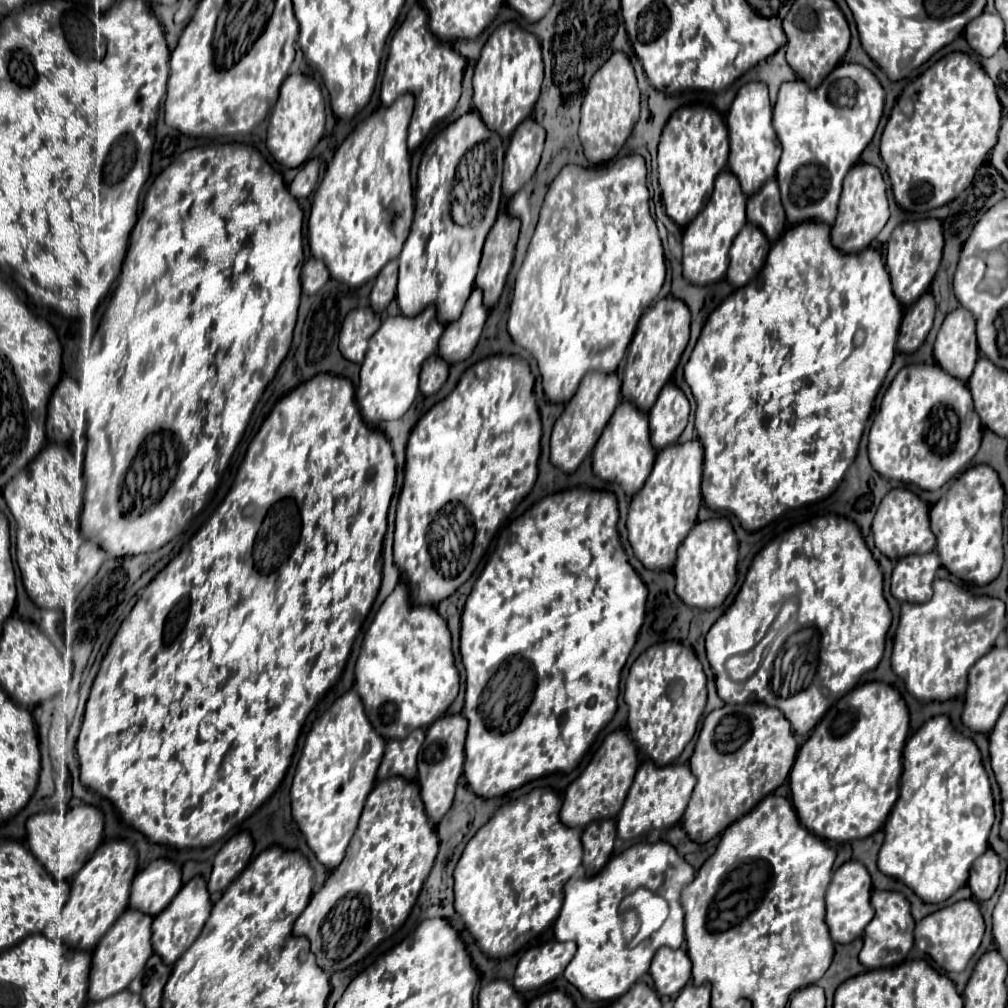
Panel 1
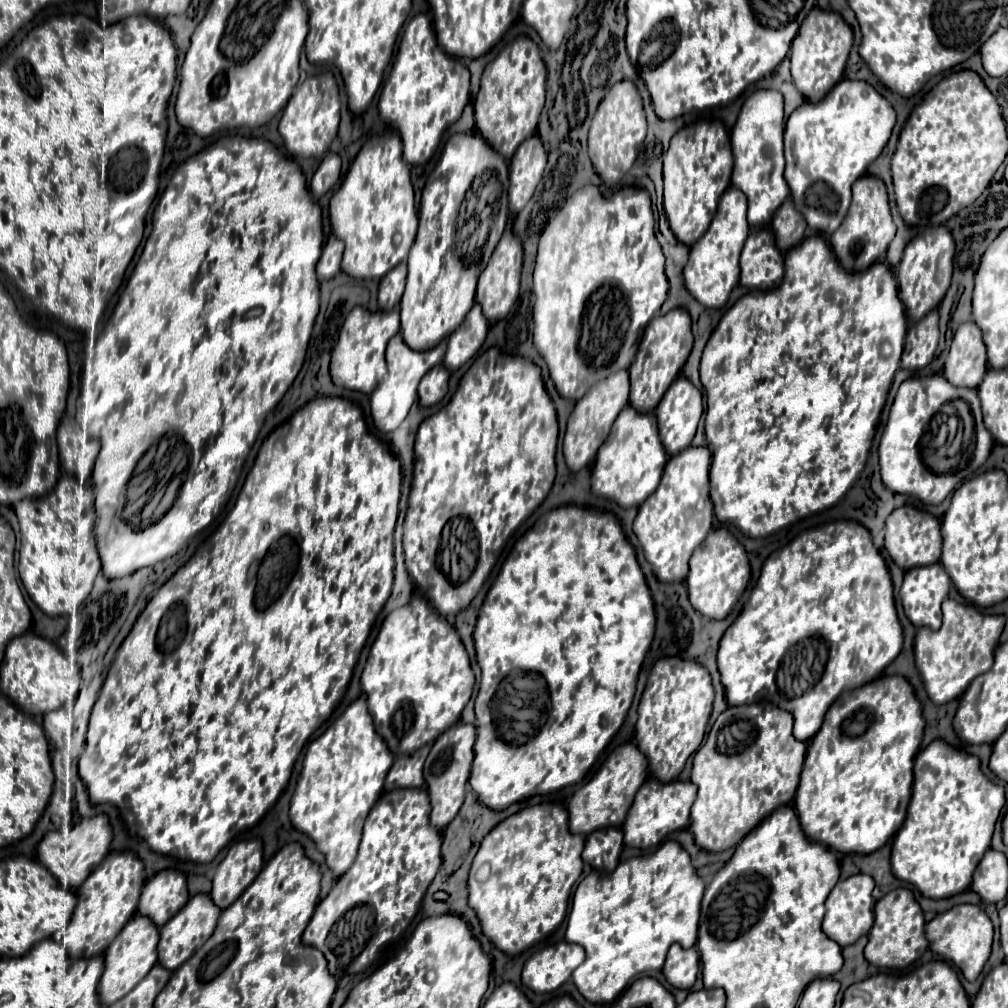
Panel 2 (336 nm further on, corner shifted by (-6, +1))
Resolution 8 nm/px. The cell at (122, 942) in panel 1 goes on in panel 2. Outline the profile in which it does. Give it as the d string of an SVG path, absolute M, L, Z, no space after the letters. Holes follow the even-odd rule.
M136 914L122 928L122 932L106 950L106 968L98 984L98 996L104 1006L110 1006L116 1000L124 998L150 972L150 968L156 964L156 944L158 944L158 928L146 916Z

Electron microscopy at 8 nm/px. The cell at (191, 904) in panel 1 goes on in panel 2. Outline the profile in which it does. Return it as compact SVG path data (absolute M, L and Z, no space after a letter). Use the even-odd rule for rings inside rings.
M208 894L192 896L188 900L188 904L172 920L168 920L168 924L164 924L160 928L158 964L164 964L164 968L168 968L168 970L176 970L180 964L184 964L212 936L220 912L222 910L212 902L212 898Z

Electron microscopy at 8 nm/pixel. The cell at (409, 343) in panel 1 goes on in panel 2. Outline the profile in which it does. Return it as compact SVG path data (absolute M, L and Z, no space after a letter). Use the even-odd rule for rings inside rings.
M400 332L390 338L388 348L386 348L388 372L386 372L384 380L382 380L382 382L372 390L372 394L370 394L372 420L374 420L374 426L376 426L380 432L392 432L392 430L396 430L396 428L402 424L402 420L406 418L410 406L412 406L414 400L418 398L416 390L418 390L418 384L420 384L422 376L424 376L432 366L436 366L438 362L442 362L444 352L446 352L446 340L438 342L438 344L436 344L434 348L430 348L430 350L418 352L418 350L412 350L412 348L406 346L406 342L402 340L402 334L400 334Z

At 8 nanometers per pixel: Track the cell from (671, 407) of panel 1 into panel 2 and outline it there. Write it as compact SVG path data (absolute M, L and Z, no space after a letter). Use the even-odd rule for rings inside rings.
M676 378L656 408L660 440L670 456L690 446L700 416L702 392L688 378Z

